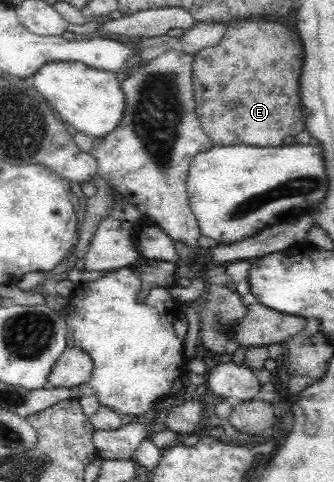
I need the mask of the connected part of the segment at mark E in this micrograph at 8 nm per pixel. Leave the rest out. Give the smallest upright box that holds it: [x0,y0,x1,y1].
[193,19,305,147]

